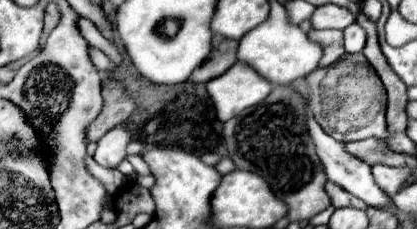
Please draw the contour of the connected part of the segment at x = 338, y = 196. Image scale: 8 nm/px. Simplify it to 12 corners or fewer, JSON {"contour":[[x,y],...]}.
{"contour":[[327,182],[327,194],[335,208],[355,204],[359,210],[367,210],[365,202],[341,190],[341,186]]}

